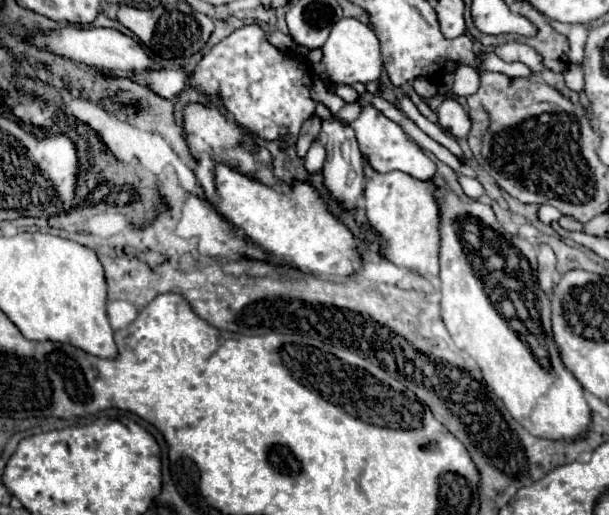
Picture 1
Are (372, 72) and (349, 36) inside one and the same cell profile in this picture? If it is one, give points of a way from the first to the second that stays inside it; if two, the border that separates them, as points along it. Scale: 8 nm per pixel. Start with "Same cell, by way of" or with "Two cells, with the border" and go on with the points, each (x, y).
Same cell, by way of (361, 56)

